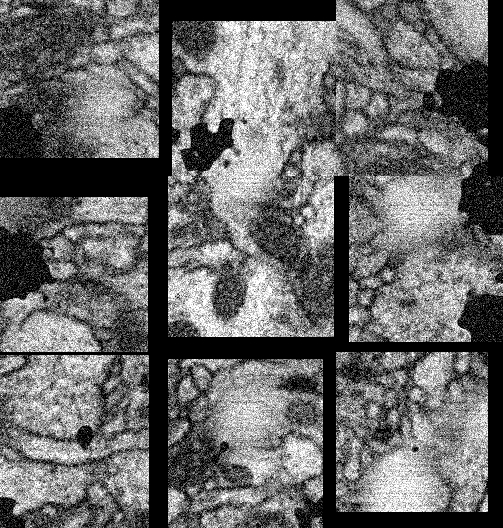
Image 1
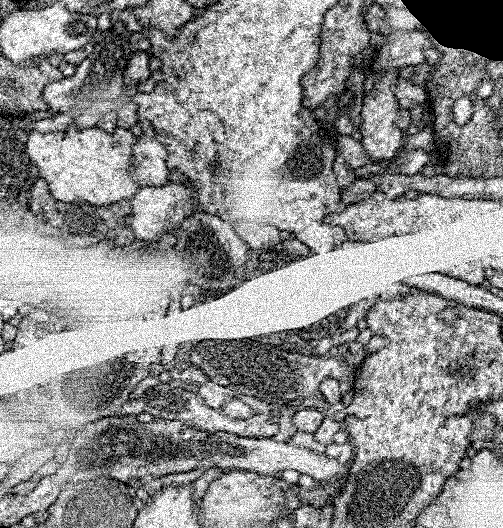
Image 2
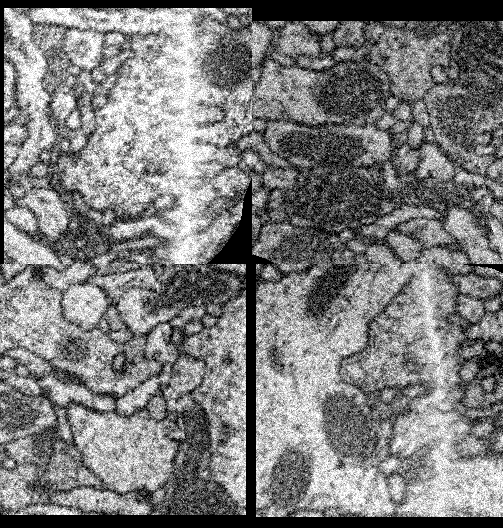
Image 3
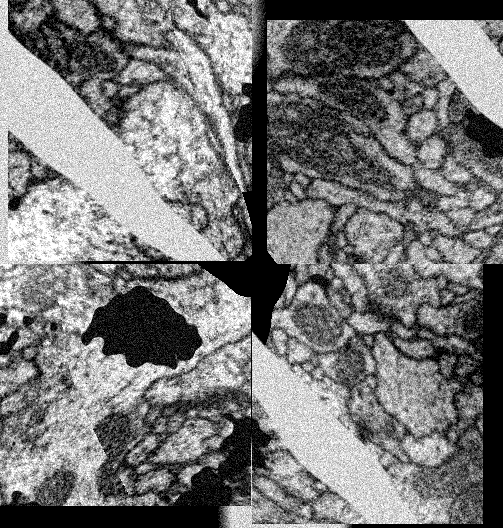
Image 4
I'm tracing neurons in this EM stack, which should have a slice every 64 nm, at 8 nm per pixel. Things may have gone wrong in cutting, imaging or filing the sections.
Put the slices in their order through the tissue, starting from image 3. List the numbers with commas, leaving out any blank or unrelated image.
3, 1, 4, 2

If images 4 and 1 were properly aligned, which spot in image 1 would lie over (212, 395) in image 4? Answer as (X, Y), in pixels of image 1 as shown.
(453, 440)

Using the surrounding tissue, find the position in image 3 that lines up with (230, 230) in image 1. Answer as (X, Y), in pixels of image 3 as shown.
(27, 34)

